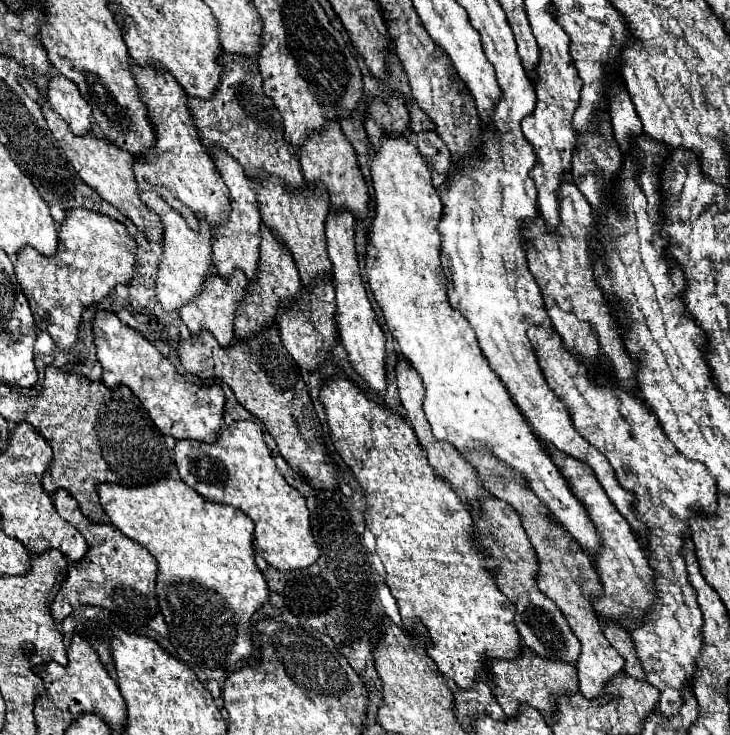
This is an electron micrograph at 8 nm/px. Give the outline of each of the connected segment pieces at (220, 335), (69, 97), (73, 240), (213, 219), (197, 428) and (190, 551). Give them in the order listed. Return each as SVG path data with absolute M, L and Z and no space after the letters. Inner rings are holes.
M236 271L236 277L232 279L220 279L218 273L214 273L208 283L206 289L200 293L198 299L194 299L192 303L184 305L184 309L180 309L180 317L184 321L184 325L188 327L190 335L198 335L200 331L210 331L216 341L224 347L230 347L234 343L234 319L238 315L238 307L244 301L244 289L248 287L248 279L244 277L244 273Z
M58 75L50 81L48 103L66 121L72 133L76 133L78 137L90 133L92 109L70 79Z
M84 207L66 213L58 239L54 257L44 257L36 249L24 247L18 253L16 279L30 303L38 329L46 331L68 353L78 343L82 311L106 299L116 285L128 285L132 281L138 243L122 223Z
M132 63L132 71L140 87L140 99L148 107L148 115L158 137L156 149L148 153L148 157L136 159L134 163L134 175L138 181L138 187L144 191L154 191L156 187L168 189L176 199L180 199L188 209L192 209L196 217L204 217L214 233L214 229L218 229L232 213L230 193L212 157L206 153L196 133L196 125L190 117L188 97L184 89L166 69L162 69L162 65L140 67Z
M96 313L94 341L98 349L98 361L104 369L102 381L110 389L116 389L118 385L130 387L164 437L170 435L174 439L196 439L204 443L218 439L224 417L224 393L220 385L198 387L188 383L150 341L146 341L136 329L124 325L116 313Z
M170 477L134 489L104 483L98 491L100 503L112 525L116 525L132 541L144 545L158 561L158 601L162 599L160 613L168 625L170 643L176 649L178 659L200 669L228 669L242 659L250 659L254 653L254 643L250 643L252 615L268 603L270 591L254 561L254 523L248 515L228 505L210 503L192 487Z

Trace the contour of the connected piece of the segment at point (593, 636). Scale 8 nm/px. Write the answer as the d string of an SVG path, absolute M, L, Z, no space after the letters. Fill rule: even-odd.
M470 451L466 455L466 459L474 465L474 469L480 475L482 485L488 491L494 497L508 501L518 511L518 515L524 523L524 529L526 529L536 553L538 553L538 561L540 561L538 587L560 607L560 611L564 613L566 621L570 623L574 635L582 643L580 661L576 663L578 679L580 679L580 693L588 699L604 697L604 689L606 689L608 679L612 679L624 671L624 657L620 657L620 653L616 649L612 649L610 641L604 637L602 625L600 625L598 615L592 607L592 601L600 599L604 595L604 587L602 587L600 577L594 569L592 559L576 545L576 541L562 527L558 527L548 517L546 507L538 501L538 497L532 491L528 491L524 481L512 469L508 469L506 465L502 465L500 461L496 461L492 455L488 455L484 451ZM496 477L502 477L504 481L500 481Z

